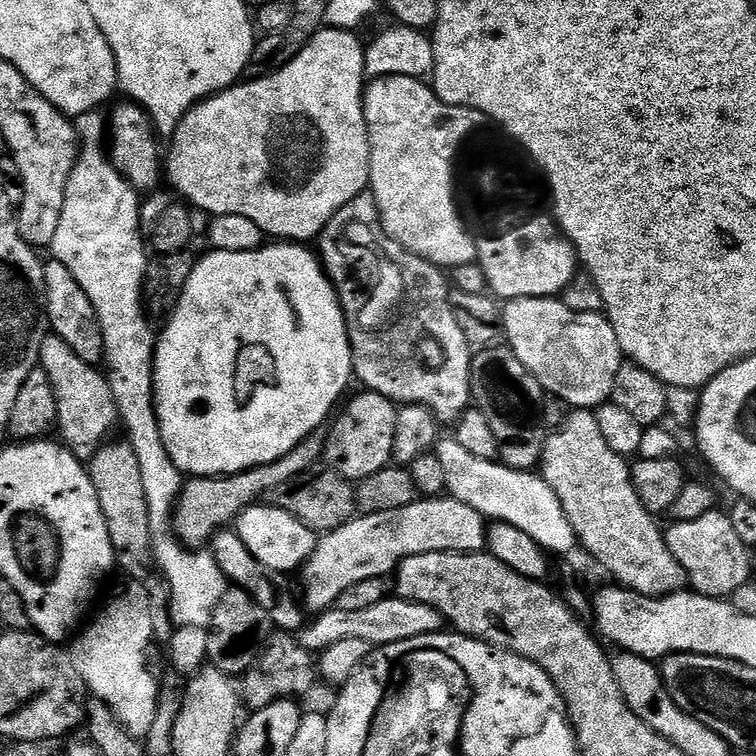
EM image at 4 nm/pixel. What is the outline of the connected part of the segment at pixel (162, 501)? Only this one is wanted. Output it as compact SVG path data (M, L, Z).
M148 434L142 440L138 448L140 454L140 465L142 466L142 486L146 490L148 499L148 509L150 510L150 526L152 527L152 551L154 553L154 564L157 569L160 568L163 579L168 586L168 614L176 628L200 627L207 629L212 622L212 611L218 606L220 595L224 593L226 581L218 562L213 558L211 551L193 550L180 543L175 535L170 531L174 519L174 509L176 500L180 496L182 487L182 473L178 466L170 458L166 446L162 442L159 434Z

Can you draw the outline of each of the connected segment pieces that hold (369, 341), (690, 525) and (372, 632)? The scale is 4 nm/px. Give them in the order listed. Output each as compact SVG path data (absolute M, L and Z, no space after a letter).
M371 191L352 198L336 214L334 223L325 226L323 232L318 237L318 255L324 265L324 271L328 273L328 280L334 286L334 290L340 299L340 305L344 311L344 321L348 327L348 341L352 347L352 371L357 381L361 380L363 387L370 392L377 392L386 398L390 398L392 403L397 406L405 404L425 404L429 410L436 415L441 425L452 426L460 419L460 415L468 409L473 403L472 398L472 357L474 349L469 344L466 334L462 334L462 326L458 326L458 318L454 318L452 309L452 288L443 272L443 269L437 267L424 258L418 257L413 252L406 250L397 240L391 240L388 237L388 231L382 226L377 210L377 202L373 198Z
M713 510L690 522L675 521L672 529L664 532L664 541L670 546L670 554L678 558L682 570L686 570L688 584L702 596L731 598L738 586L753 579L753 553L738 538L730 518L723 511Z
M395 594L385 596L382 602L374 602L374 606L369 606L367 610L357 610L353 614L350 610L333 607L329 611L319 613L313 620L316 621L314 621L313 624L312 621L305 623L304 627L301 628L298 633L300 644L313 654L319 654L323 652L324 649L334 646L334 642L342 642L345 638L362 638L362 642L366 642L369 646L383 646L393 644L394 642L406 642L410 638L429 636L430 634L439 632L446 624L444 617L441 616L438 610L434 610L422 602L404 600Z

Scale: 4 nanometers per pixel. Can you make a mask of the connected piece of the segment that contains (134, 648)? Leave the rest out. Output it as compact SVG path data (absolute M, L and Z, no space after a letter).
M128 582L90 620L79 629L80 637L70 644L74 670L78 670L85 689L116 715L126 731L137 738L147 737L150 726L154 724L161 690L157 677L152 676L146 666L146 654L154 644L152 603L147 587L140 582Z

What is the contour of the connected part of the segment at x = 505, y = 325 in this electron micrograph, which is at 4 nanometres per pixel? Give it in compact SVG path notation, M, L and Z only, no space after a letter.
M560 298L509 300L502 308L502 332L507 347L518 354L522 366L526 366L526 370L530 370L534 378L538 378L547 395L562 398L576 410L595 410L601 404L611 401L614 378L622 363L622 353L618 346L618 334L614 334L614 326L610 326L607 315L599 312L578 314L567 308Z

